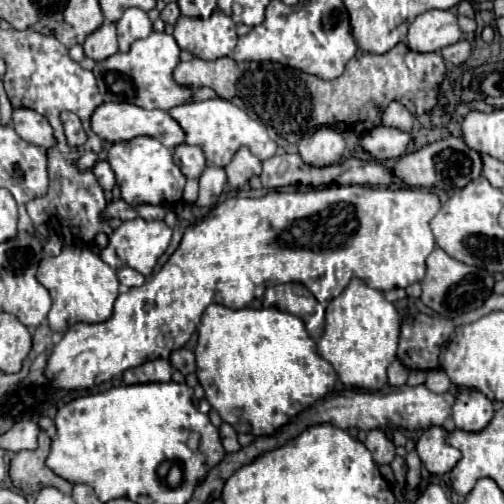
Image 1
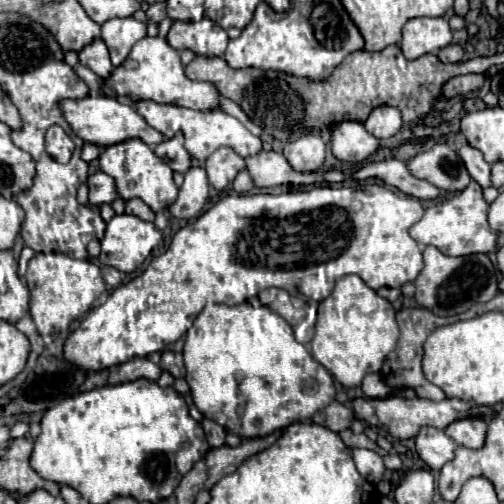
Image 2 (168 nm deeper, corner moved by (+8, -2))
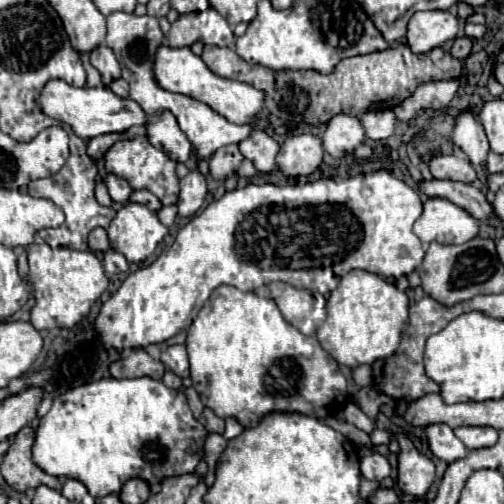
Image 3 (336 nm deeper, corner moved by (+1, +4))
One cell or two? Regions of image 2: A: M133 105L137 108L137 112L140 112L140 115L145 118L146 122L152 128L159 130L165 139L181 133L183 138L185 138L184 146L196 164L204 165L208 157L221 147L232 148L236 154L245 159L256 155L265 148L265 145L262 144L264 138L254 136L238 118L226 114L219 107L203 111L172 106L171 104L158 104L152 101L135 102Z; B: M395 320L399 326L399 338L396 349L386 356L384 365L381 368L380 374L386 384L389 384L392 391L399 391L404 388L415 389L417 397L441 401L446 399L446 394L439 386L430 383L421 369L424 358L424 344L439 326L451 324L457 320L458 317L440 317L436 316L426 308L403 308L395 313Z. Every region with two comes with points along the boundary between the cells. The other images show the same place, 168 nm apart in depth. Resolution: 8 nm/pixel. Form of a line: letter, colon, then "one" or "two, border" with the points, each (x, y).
A: one
B: one

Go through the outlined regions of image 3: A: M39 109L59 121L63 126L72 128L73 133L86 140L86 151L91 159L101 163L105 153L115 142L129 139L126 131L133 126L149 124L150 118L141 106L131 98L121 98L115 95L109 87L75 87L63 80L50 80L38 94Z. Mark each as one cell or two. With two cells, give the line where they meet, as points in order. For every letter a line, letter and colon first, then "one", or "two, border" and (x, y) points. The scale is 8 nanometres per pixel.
A: two, border (125, 133), (101, 133), (86, 141)

